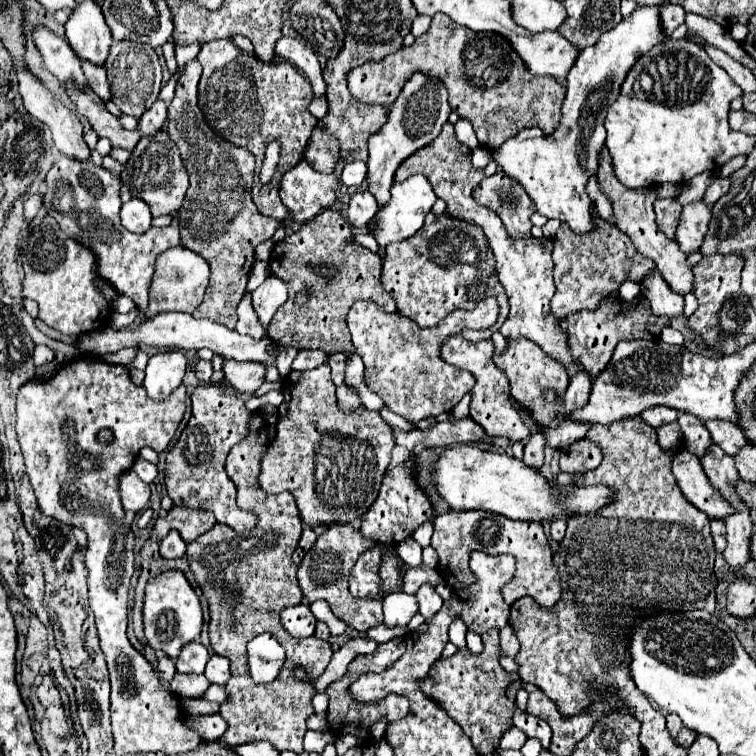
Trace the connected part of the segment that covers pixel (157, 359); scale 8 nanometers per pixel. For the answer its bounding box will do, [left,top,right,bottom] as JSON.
[144,351,186,401]

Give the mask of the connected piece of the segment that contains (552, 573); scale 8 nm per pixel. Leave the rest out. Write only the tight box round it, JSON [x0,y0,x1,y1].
[432,511,560,607]

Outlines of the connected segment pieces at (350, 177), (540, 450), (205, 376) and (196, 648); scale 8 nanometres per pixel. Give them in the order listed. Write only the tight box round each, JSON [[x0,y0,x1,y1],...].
[[340,161,366,187],[524,433,544,469],[196,361,212,383],[176,641,210,673]]

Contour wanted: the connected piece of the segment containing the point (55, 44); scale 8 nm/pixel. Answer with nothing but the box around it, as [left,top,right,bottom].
[32,25,86,87]

